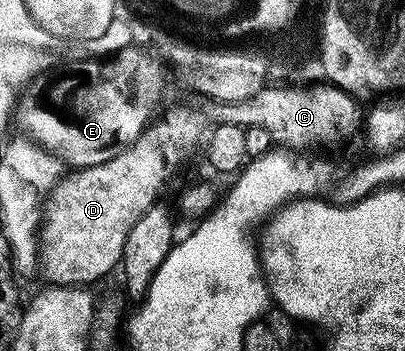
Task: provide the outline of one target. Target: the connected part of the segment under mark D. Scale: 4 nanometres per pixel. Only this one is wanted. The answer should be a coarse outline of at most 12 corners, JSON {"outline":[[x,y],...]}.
{"outline":[[191,107],[72,170],[39,229],[48,284],[87,287],[205,139]]}

